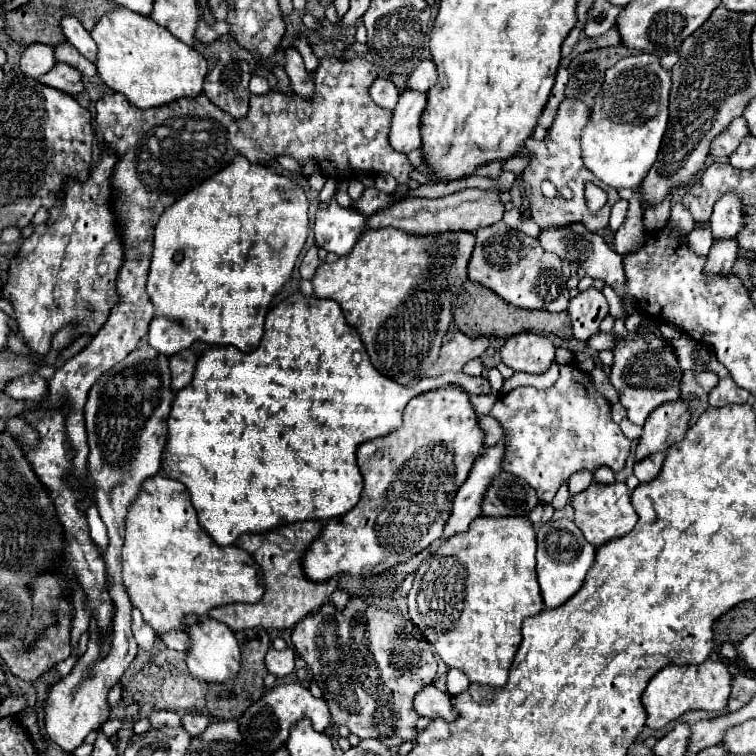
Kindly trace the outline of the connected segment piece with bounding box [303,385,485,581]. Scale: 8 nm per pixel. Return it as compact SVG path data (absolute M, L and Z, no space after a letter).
M447 385L413 397L407 403L399 429L359 445L357 465L365 481L361 499L349 513L327 521L319 539L313 541L309 553L305 553L305 575L313 581L327 581L341 573L351 573L355 577L383 573L437 541L441 529L445 529L445 521L449 521L453 493L465 483L473 461L483 449L483 441L485 433L479 427L477 411L463 387Z

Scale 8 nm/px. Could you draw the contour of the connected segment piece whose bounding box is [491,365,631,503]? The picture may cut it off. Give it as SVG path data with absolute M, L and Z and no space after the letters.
M575 365L561 367L559 379L549 389L517 387L501 395L491 415L503 423L509 435L503 469L523 477L537 491L541 503L551 503L559 485L575 471L595 471L603 465L621 471L631 451L631 441L611 419L609 401L597 393L591 377Z

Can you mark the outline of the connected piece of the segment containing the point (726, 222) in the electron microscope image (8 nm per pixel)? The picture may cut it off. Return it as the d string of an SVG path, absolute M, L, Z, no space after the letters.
M727 193L717 201L709 227L713 233L713 241L721 241L725 237L735 237L741 231L741 227L743 227L741 199L735 193Z

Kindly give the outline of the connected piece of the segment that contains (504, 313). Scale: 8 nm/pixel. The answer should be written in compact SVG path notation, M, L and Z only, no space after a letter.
M473 281L465 283L465 287L457 299L455 325L467 337L479 337L479 335L511 337L511 335L523 333L523 331L537 331L537 333L553 333L557 337L571 337L571 321L569 321L569 315L565 311L563 313L549 313L549 311L519 309L519 307L505 303L491 289L479 285L479 283L473 283Z

